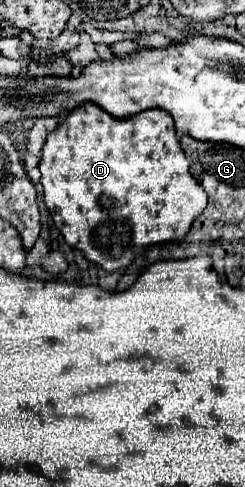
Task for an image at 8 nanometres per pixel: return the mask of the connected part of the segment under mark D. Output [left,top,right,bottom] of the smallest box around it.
[40,104,206,272]

